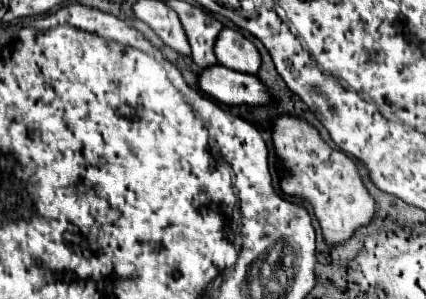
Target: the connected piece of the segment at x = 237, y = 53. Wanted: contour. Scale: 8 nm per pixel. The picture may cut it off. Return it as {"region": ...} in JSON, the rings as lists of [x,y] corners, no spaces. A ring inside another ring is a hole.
{"region":[[[224,28],[220,32],[216,42],[216,56],[220,58],[222,66],[244,74],[256,74],[262,64],[258,48],[238,30],[230,28]]]}

